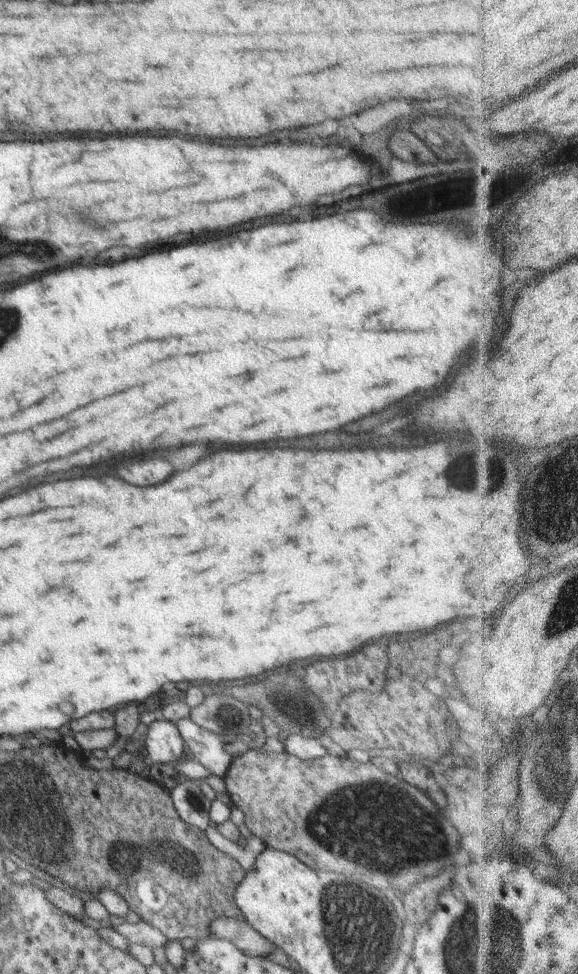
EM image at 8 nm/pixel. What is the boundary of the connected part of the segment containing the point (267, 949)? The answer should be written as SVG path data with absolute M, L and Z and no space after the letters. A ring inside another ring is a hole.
M221 917L211 922L211 937L231 941L244 955L268 957L275 950L273 942L264 938L250 924L232 917Z

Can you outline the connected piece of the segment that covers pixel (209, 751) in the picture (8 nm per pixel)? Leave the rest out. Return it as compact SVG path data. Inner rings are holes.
M190 718L175 724L180 731L185 750L192 754L194 761L203 764L212 774L224 778L233 762L225 751L222 735L203 729Z

